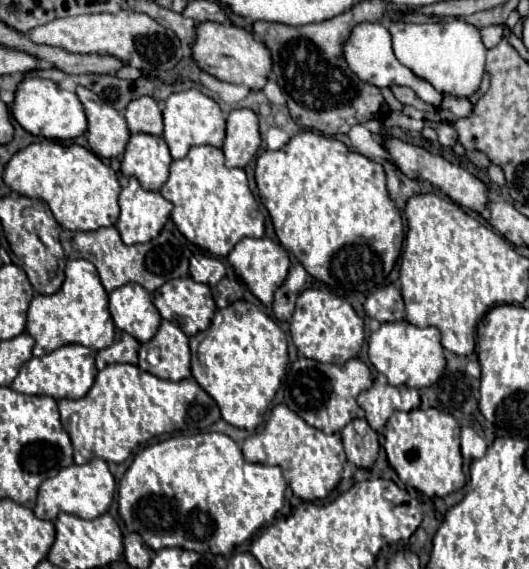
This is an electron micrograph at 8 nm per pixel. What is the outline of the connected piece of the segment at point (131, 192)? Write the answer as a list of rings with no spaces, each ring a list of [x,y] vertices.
[[[130,179],[128,187],[122,189],[118,201],[120,217],[116,229],[120,231],[126,245],[148,243],[156,239],[174,207],[160,193],[142,189],[136,179]]]

